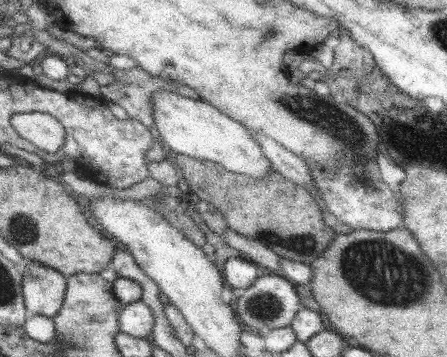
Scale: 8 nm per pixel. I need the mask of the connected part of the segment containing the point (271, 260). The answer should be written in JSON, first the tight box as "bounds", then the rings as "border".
{"bounds":[223,226,281,274],"border":[[[231,226],[226,228],[223,236],[227,238],[230,246],[239,250],[241,254],[245,254],[243,256],[245,259],[268,267],[268,270],[272,271],[273,274],[281,272],[281,268],[279,268],[281,256],[277,256],[277,253],[273,252],[267,243],[259,242],[253,237],[241,234]]]}

